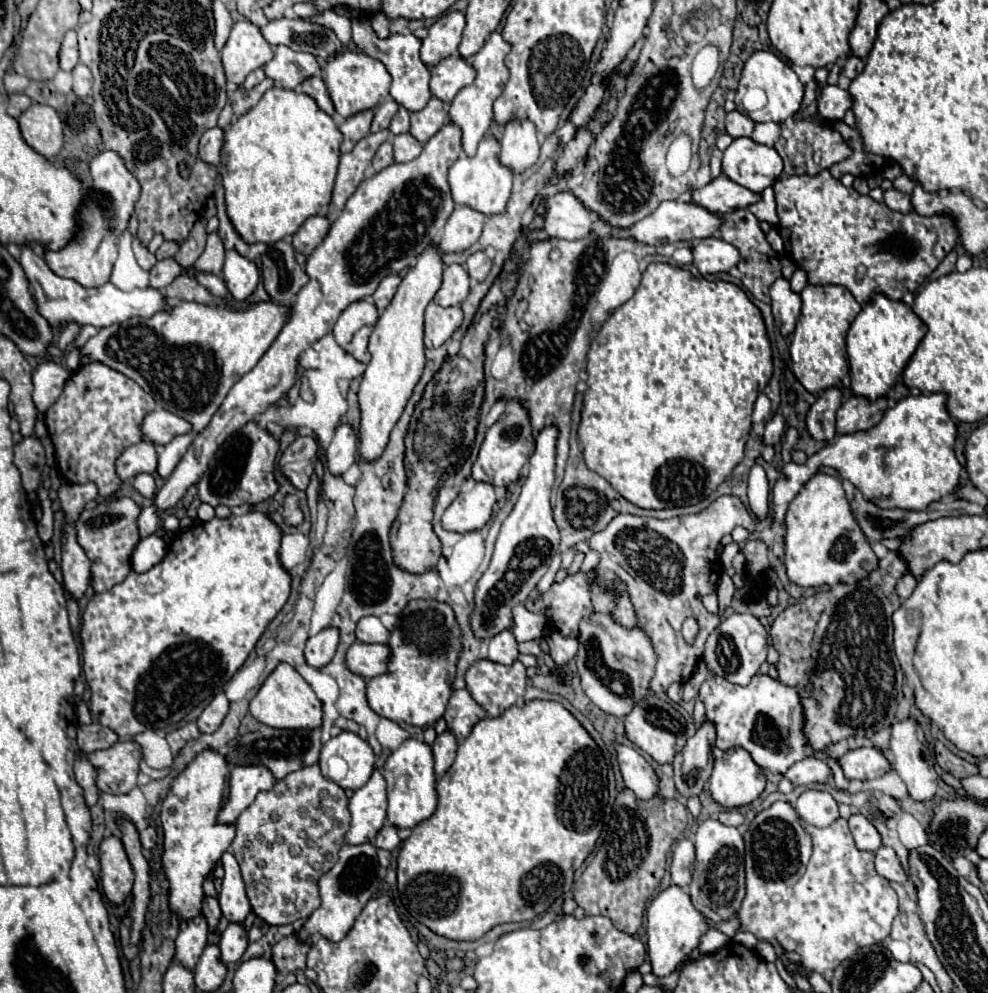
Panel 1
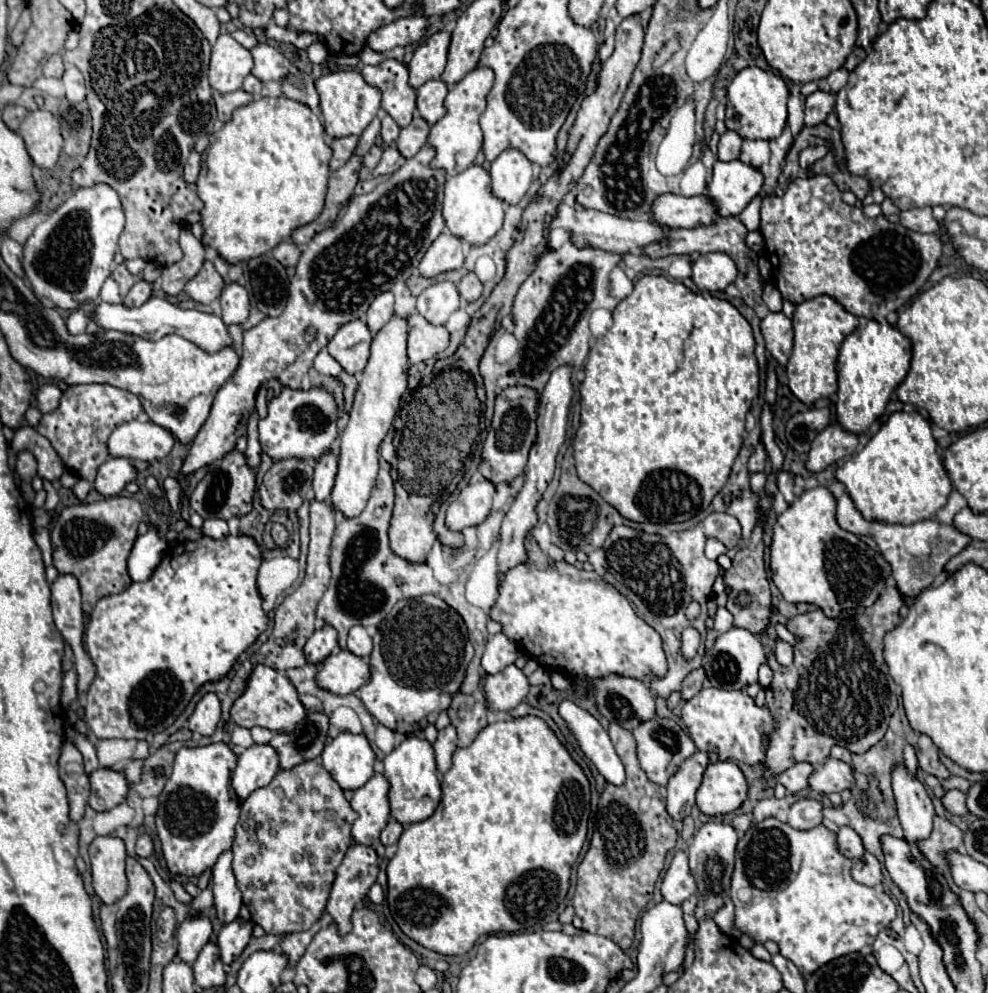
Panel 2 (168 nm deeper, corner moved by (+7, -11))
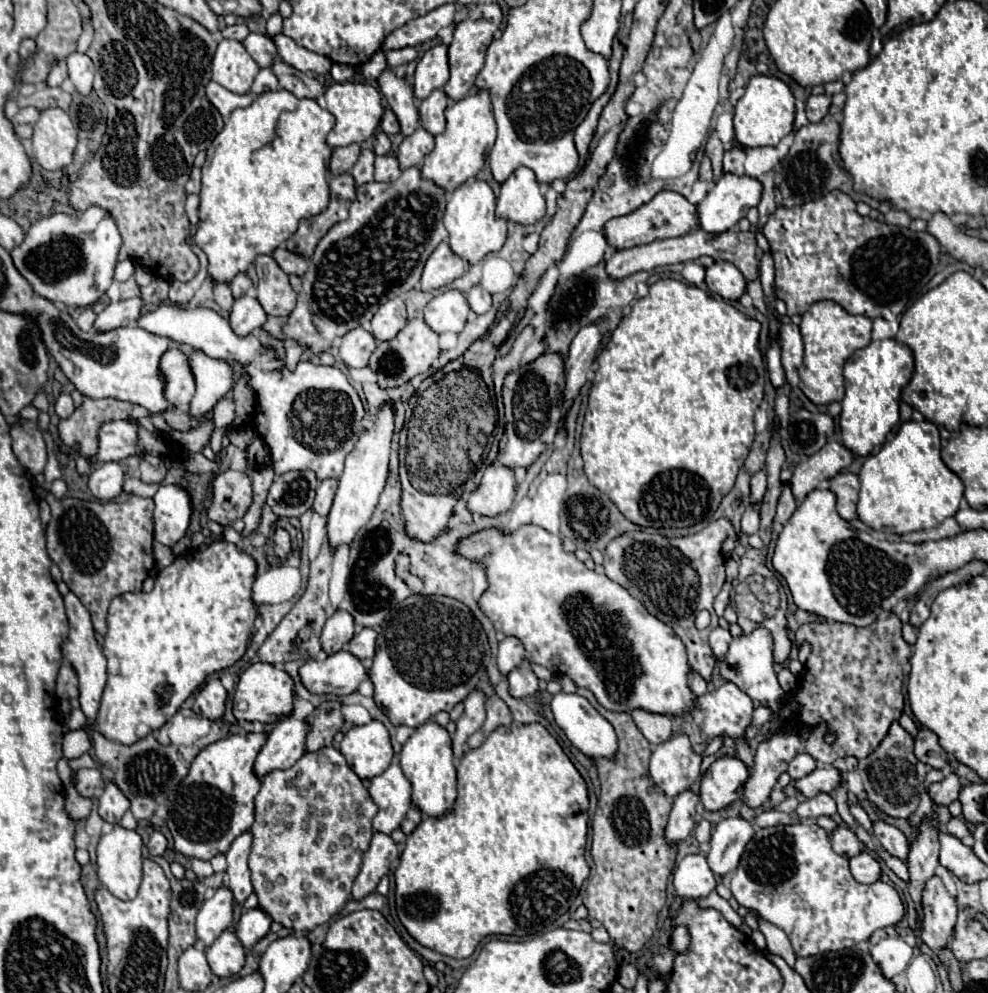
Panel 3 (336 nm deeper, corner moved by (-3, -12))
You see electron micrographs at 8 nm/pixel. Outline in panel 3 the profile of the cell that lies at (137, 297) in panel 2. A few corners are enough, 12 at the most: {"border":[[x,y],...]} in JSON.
{"border":[[141,298],[109,304],[93,322],[95,332],[131,326]]}

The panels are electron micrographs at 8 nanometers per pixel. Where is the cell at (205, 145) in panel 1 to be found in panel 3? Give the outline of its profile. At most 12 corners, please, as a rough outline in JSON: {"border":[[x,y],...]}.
{"border":[[193,168],[185,192],[199,194],[201,170]]}

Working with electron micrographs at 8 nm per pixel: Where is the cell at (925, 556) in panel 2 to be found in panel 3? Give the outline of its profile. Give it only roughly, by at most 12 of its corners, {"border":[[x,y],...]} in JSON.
{"border":[[851,472],[829,478],[837,512],[847,522],[857,518],[859,478]]}

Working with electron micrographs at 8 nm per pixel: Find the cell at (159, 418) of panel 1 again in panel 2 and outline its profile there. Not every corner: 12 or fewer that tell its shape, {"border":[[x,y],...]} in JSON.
{"border":[[129,421],[109,437],[111,457],[157,461],[173,435],[151,421]]}

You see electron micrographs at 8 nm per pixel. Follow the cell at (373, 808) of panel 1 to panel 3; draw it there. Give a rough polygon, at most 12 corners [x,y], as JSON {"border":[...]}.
{"border":[[399,764],[371,780],[373,828],[391,834],[411,808]]}

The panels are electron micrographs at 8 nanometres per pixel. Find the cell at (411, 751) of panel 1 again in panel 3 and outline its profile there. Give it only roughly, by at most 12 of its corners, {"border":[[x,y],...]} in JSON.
{"border":[[415,728],[401,750],[413,804],[443,816],[457,798],[449,732]]}

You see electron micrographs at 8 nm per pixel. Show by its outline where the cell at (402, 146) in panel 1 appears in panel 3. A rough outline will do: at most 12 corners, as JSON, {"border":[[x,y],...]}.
{"border":[[395,156],[375,158],[375,180],[395,182],[399,162]]}

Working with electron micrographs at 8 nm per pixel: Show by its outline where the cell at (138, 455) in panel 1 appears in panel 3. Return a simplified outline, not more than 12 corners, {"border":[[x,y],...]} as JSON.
{"border":[[105,462],[89,474],[95,498],[123,494],[123,466]]}

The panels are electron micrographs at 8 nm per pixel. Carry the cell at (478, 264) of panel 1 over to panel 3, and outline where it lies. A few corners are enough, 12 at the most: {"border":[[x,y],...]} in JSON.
{"border":[[481,286],[467,292],[467,302],[475,314],[491,308],[491,294]]}

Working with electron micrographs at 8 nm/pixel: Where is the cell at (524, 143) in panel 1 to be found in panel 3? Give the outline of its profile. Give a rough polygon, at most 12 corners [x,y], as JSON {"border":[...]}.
{"border":[[517,168],[501,186],[497,218],[523,226],[545,216],[533,170]]}

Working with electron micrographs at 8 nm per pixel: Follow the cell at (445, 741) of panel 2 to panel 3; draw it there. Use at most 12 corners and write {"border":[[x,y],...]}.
{"border":[[485,692],[465,698],[465,712],[453,734],[455,758],[463,756],[469,734],[485,722]]}

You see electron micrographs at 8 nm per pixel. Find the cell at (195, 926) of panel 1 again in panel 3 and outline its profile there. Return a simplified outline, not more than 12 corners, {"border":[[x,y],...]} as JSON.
{"border":[[221,886],[197,914],[197,938],[211,946],[233,922],[235,898]]}

